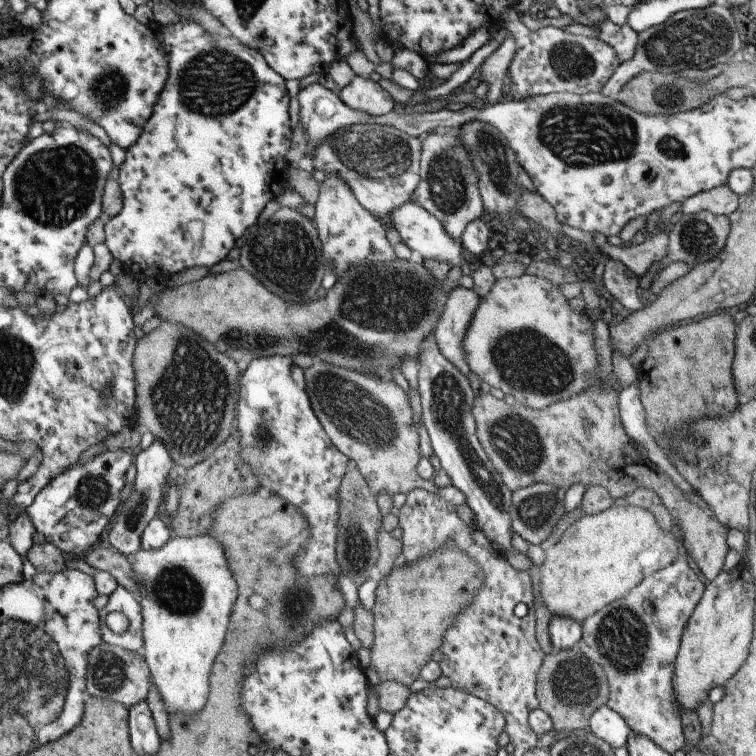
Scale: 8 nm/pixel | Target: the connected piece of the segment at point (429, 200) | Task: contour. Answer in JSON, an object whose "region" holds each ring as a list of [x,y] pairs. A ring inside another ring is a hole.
{"region":[[[434,130],[421,137],[420,180],[412,193],[411,201],[435,216],[442,228],[455,241],[460,241],[464,229],[474,219],[484,217],[483,200],[477,185],[477,173],[473,169],[468,151],[459,140],[459,130]]]}

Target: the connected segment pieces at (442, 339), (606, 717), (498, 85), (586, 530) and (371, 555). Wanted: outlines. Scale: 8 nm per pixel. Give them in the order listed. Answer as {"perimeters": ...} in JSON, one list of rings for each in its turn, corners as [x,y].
{"perimeters":[[[[456,285],[449,292],[444,310],[433,330],[440,352],[466,376],[471,370],[466,364],[463,338],[480,299],[473,288]]],[[[607,704],[592,714],[588,728],[613,749],[626,746],[631,733],[631,728],[626,721]]],[[[510,35],[479,67],[481,82],[485,83],[481,85],[481,88],[485,89],[487,85],[484,99],[488,105],[500,103],[500,96],[506,92],[504,78],[514,56],[516,45],[515,38]]],[[[612,505],[595,515],[584,514],[576,520],[550,549],[545,548],[544,564],[540,567],[540,592],[552,615],[577,620],[580,624],[602,607],[634,593],[642,579],[670,566],[675,560],[666,549],[666,534],[656,516],[639,505]]],[[[351,465],[344,473],[339,486],[339,519],[335,551],[341,574],[352,578],[358,586],[371,578],[370,574],[376,568],[379,557],[377,540],[383,516],[376,504],[376,498],[362,473]]]]}

